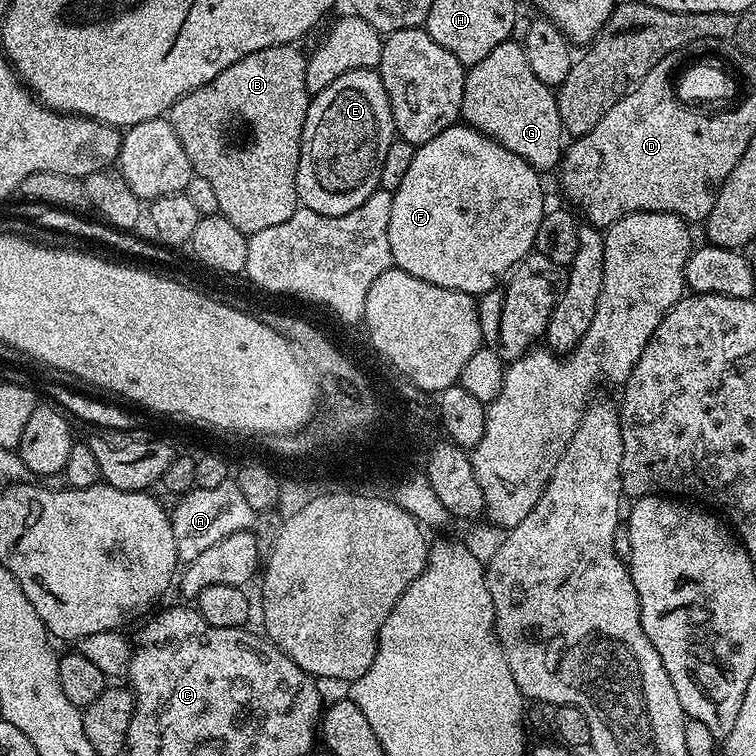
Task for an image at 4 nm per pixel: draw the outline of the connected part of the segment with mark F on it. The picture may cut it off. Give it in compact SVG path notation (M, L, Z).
M463 122L451 124L442 134L416 148L402 186L392 193L388 237L393 265L406 274L414 274L414 278L422 278L422 282L477 298L496 287L497 291L512 269L536 247L538 226L542 226L546 211L540 180L541 173L518 154L506 150L506 146Z

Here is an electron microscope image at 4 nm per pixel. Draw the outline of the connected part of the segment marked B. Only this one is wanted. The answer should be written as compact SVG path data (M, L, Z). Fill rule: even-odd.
M279 44L266 50L258 50L222 70L206 86L186 94L172 106L200 106L202 104L202 150L206 152L206 162L216 164L210 170L211 188L218 197L219 215L225 216L238 230L246 234L258 230L270 230L278 222L286 222L298 207L296 199L296 175L300 157L300 139L306 122L310 97L306 90L306 56L299 52L296 44Z

